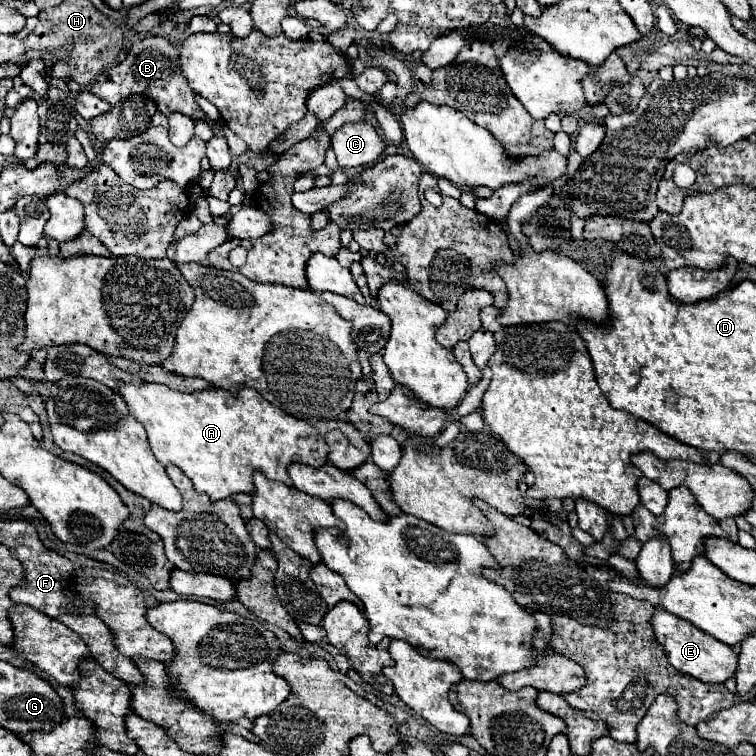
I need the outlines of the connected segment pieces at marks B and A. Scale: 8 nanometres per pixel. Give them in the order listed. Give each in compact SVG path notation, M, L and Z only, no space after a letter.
M149 36L147 42L145 38L141 42L137 42L127 58L113 66L113 68L107 68L103 74L99 74L95 78L95 82L91 84L93 88L93 94L99 96L101 100L109 102L109 104L117 104L121 98L127 98L131 94L141 94L145 98L149 98L151 102L155 102L157 110L163 114L163 116L169 116L173 112L181 112L193 120L205 120L213 134L215 136L225 136L223 134L223 122L217 120L217 122L211 122L207 118L207 114L199 108L199 104L195 102L195 94L193 94L193 88L189 88L189 82L185 80L185 76L181 76L181 64L177 64L177 46L173 42L169 42L167 38L163 36Z
M119 382L119 394L129 404L129 410L133 416L145 426L147 438L151 444L151 450L155 458L161 462L161 466L177 466L181 472L193 482L197 492L203 492L209 496L211 502L227 500L233 494L253 494L253 472L265 474L269 480L283 482L285 486L293 486L287 468L293 462L307 464L307 466L323 466L329 456L329 446L325 438L305 420L297 420L283 410L277 410L273 404L269 404L257 390L253 388L239 388L237 394L231 394L221 388L211 388L205 392L175 392L163 384L125 384Z

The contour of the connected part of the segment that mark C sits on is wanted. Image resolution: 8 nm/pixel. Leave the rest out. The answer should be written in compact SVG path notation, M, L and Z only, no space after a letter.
M347 122L331 136L331 148L341 168L365 168L383 154L385 142L373 124Z

